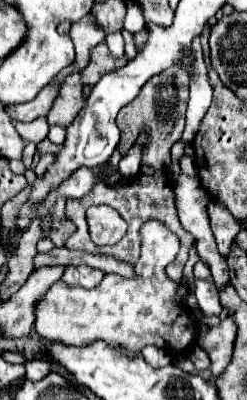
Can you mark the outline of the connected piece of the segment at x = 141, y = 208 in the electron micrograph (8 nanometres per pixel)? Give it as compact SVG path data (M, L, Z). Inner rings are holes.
M141 167L141 175L129 179L125 185L121 187L107 187L105 183L97 183L97 187L93 187L93 191L89 195L85 195L85 199L69 199L67 201L67 217L77 225L75 233L65 241L67 249L81 249L81 251L89 251L89 253L107 253L113 255L115 259L127 261L127 263L135 263L139 257L139 247L141 247L141 223L149 221L149 219L157 219L161 223L165 223L173 233L177 233L179 241L181 241L181 249L177 253L177 259L173 263L169 263L169 267L165 269L169 279L173 279L176 283L180 284L183 279L183 268L189 258L189 251L193 246L195 240L192 235L189 235L179 219L177 219L177 211L173 205L173 191L171 191L171 181L167 171L157 171L153 167ZM91 205L111 205L113 209L117 209L121 213L121 217L127 221L127 233L125 237L115 243L113 247L97 247L87 233L87 221L85 221L85 209Z

